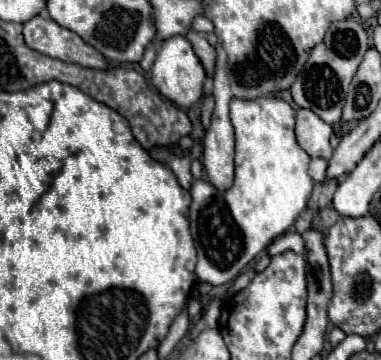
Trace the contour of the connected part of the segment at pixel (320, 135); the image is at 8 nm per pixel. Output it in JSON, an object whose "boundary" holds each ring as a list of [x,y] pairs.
{"boundary":[[[299,109],[295,113],[295,133],[297,133],[297,143],[311,155],[311,157],[325,157],[329,159],[333,155],[333,149],[329,145],[329,137],[333,133],[333,127],[319,119],[313,111],[309,109]]]}

